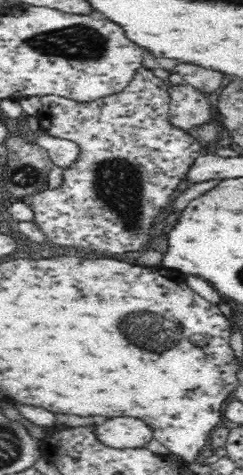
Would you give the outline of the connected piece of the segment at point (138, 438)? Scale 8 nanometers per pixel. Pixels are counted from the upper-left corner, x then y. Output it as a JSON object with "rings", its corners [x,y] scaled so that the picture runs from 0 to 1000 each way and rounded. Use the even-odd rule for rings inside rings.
{"rings":[[[547,878],[432,882],[416,895],[379,899],[403,931],[469,945],[564,945],[626,924],[613,899]]]}

